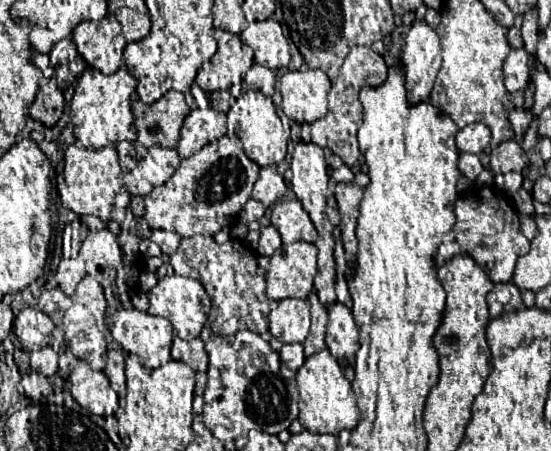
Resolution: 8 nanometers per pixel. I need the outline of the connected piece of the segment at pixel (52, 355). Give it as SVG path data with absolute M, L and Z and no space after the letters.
M44 347L30 353L30 367L46 377L58 371L58 353L52 347Z

